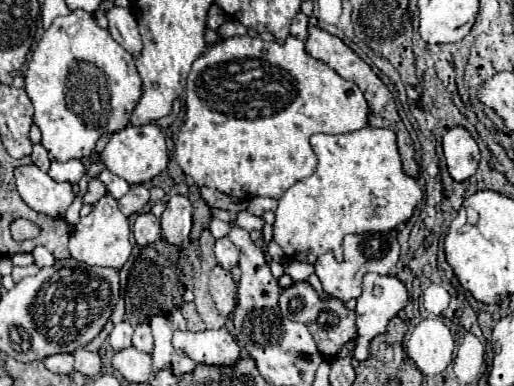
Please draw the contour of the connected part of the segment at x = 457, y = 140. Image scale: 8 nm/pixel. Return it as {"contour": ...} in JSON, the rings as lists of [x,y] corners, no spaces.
{"contour":[[[451,128],[443,136],[443,152],[453,180],[463,182],[475,174],[479,164],[479,146],[465,128]]]}

